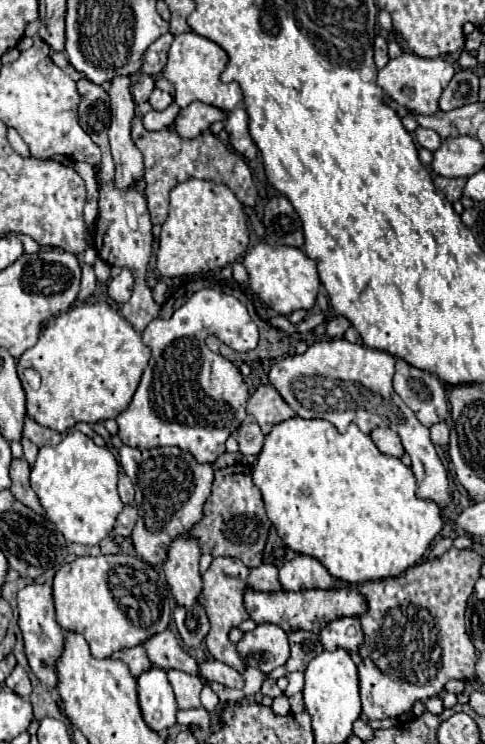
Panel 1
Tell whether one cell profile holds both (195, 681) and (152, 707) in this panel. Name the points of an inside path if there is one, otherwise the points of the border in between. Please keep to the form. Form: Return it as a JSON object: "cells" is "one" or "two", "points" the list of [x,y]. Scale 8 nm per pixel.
{"cells":"two","points":[[167,671],[169,682],[173,687],[176,696],[176,701],[180,709]]}

